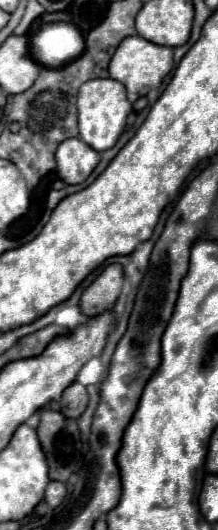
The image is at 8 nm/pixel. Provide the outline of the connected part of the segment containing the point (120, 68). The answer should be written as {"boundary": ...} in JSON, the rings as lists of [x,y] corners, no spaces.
{"boundary":[[[130,35],[118,45],[116,53],[112,55],[110,65],[108,65],[108,73],[112,79],[124,83],[130,103],[134,103],[138,97],[146,95],[150,89],[156,89],[162,83],[162,79],[170,73],[172,65],[174,65],[174,61],[172,61],[172,49],[170,47],[156,45],[152,41],[142,39],[140,35]]]}

